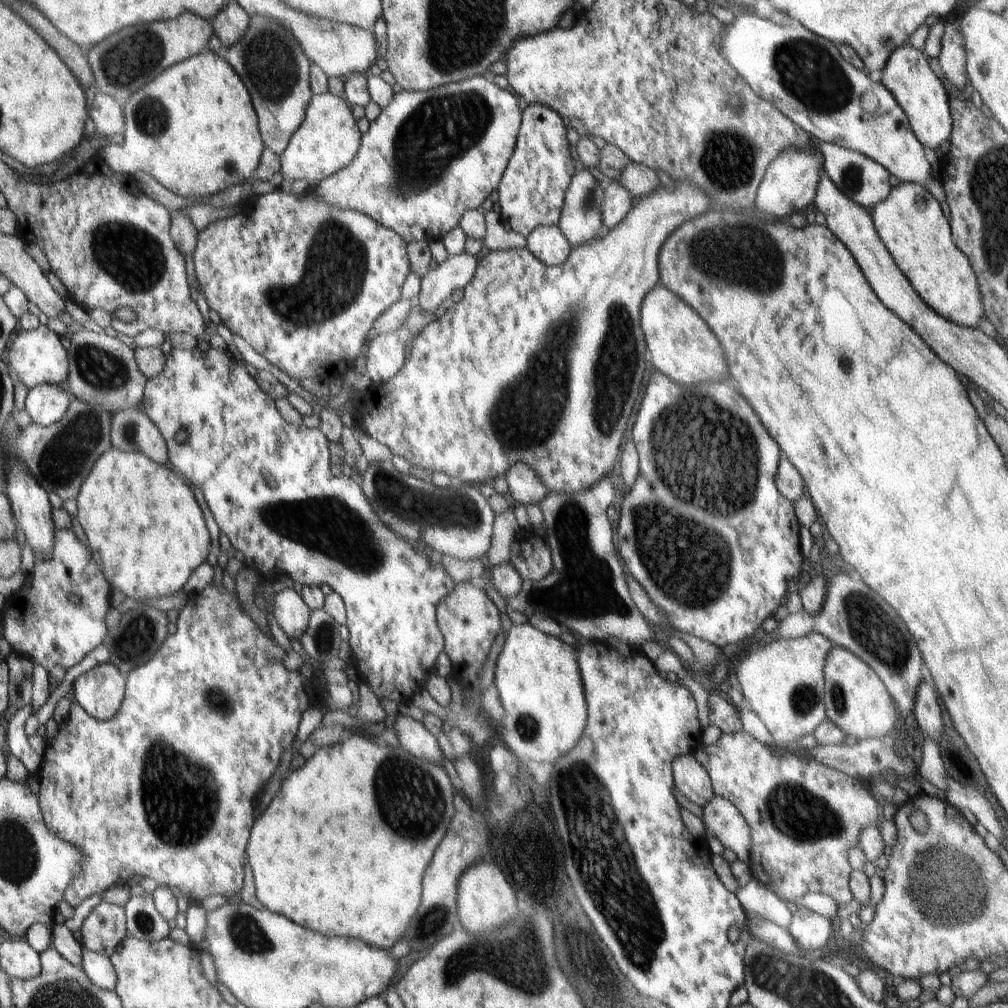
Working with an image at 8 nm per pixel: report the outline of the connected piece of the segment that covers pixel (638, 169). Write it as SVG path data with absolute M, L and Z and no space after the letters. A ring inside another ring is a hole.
M630 161L618 179L633 195L646 196L660 187L656 171L646 165Z

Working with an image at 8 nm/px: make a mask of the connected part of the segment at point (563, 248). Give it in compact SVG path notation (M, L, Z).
M537 226L528 236L525 246L540 262L560 266L572 250L566 237L557 226Z

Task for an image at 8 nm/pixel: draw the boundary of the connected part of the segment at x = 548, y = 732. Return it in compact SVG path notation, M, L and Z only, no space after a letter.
M529 622L522 625L513 624L491 677L505 710L500 725L502 738L520 764L530 760L540 764L556 762L576 746L587 723L588 707L574 647L564 643L560 638L536 630Z

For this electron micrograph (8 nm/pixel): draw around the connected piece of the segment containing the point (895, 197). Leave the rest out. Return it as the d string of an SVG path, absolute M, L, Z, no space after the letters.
M900 182L886 200L871 208L880 240L916 294L942 318L961 327L978 329L985 318L979 284L968 257L954 244L949 220L925 186Z

